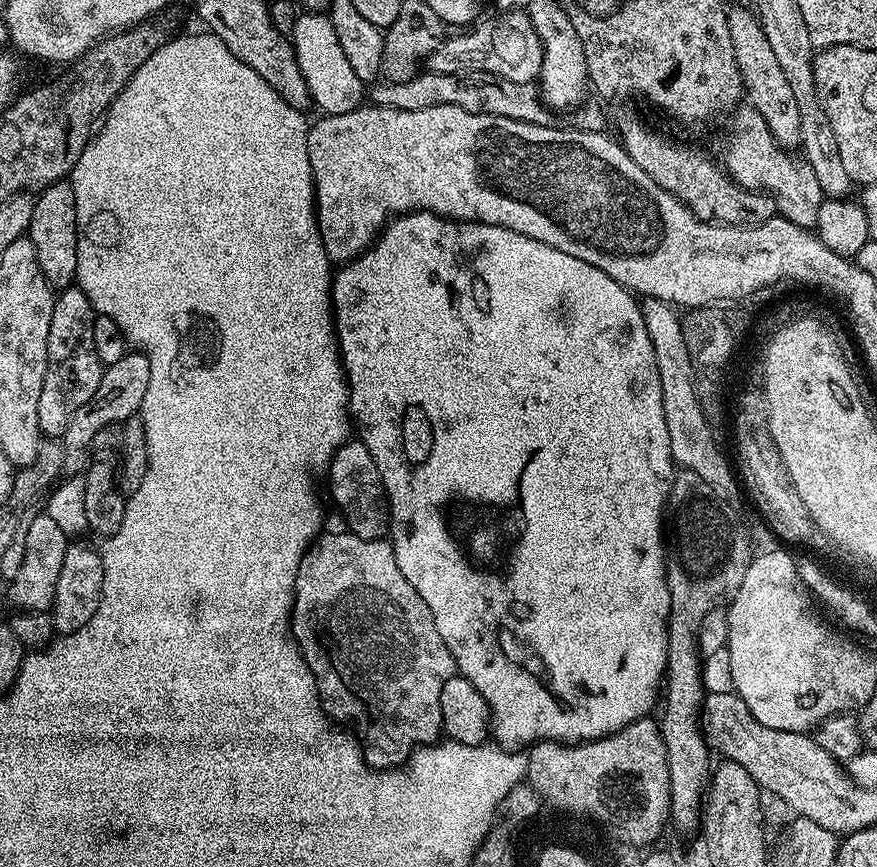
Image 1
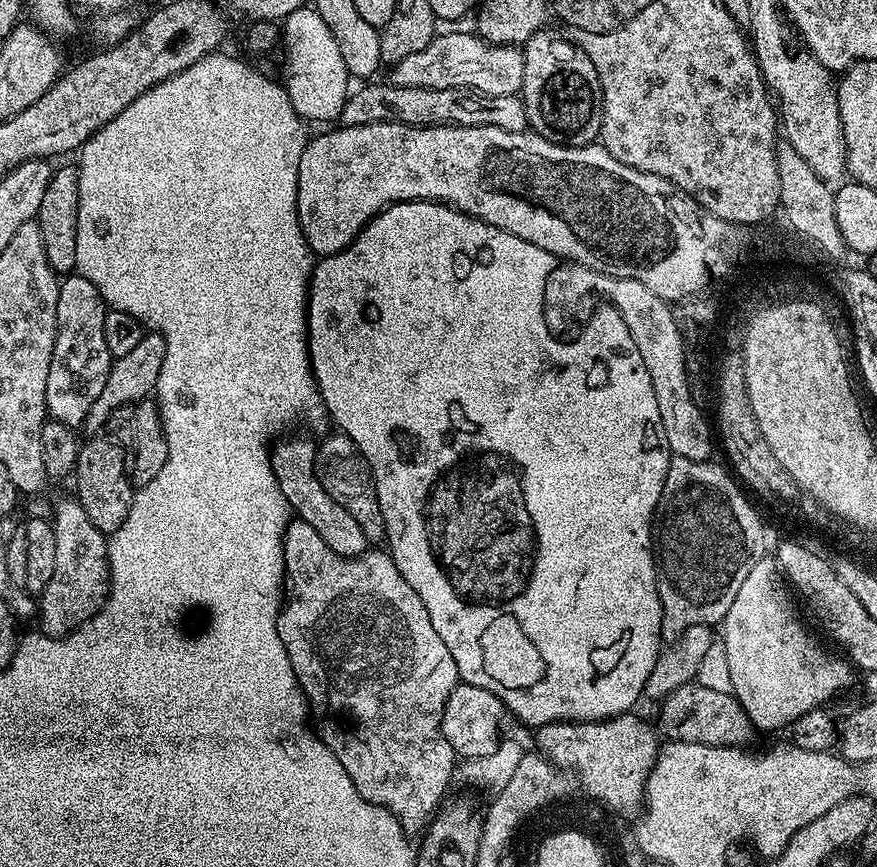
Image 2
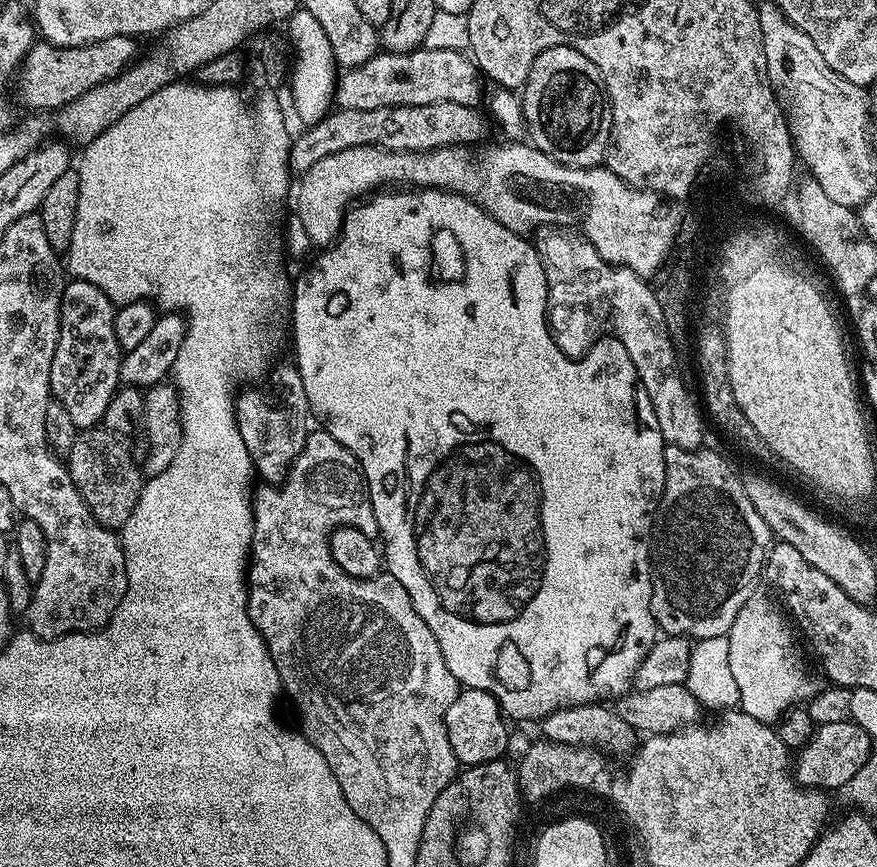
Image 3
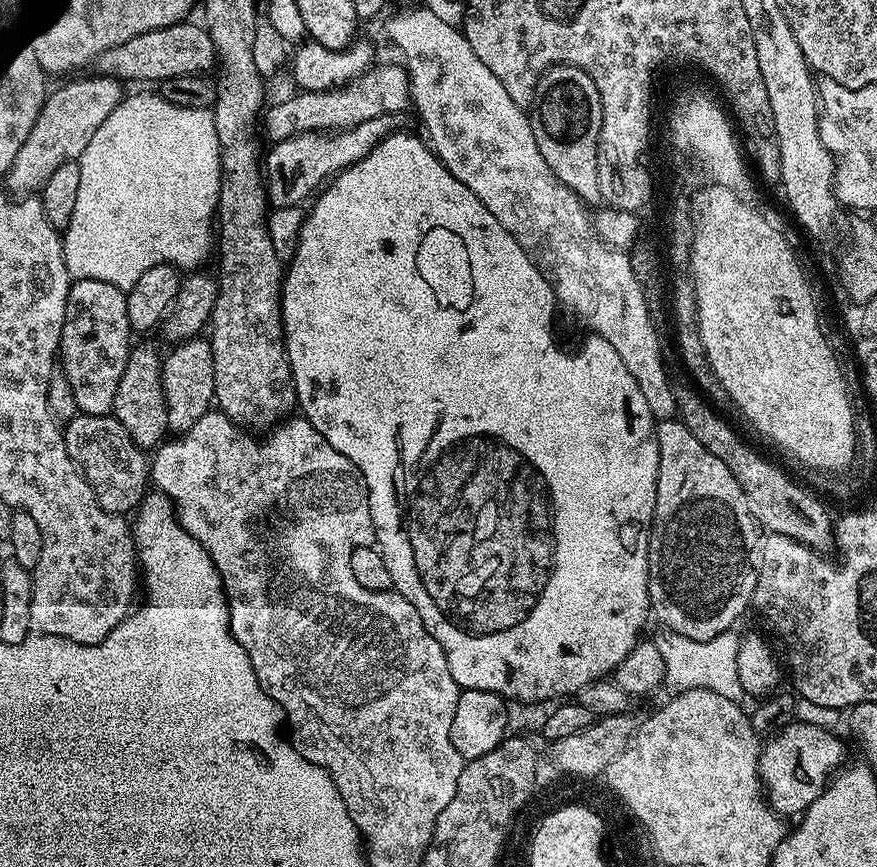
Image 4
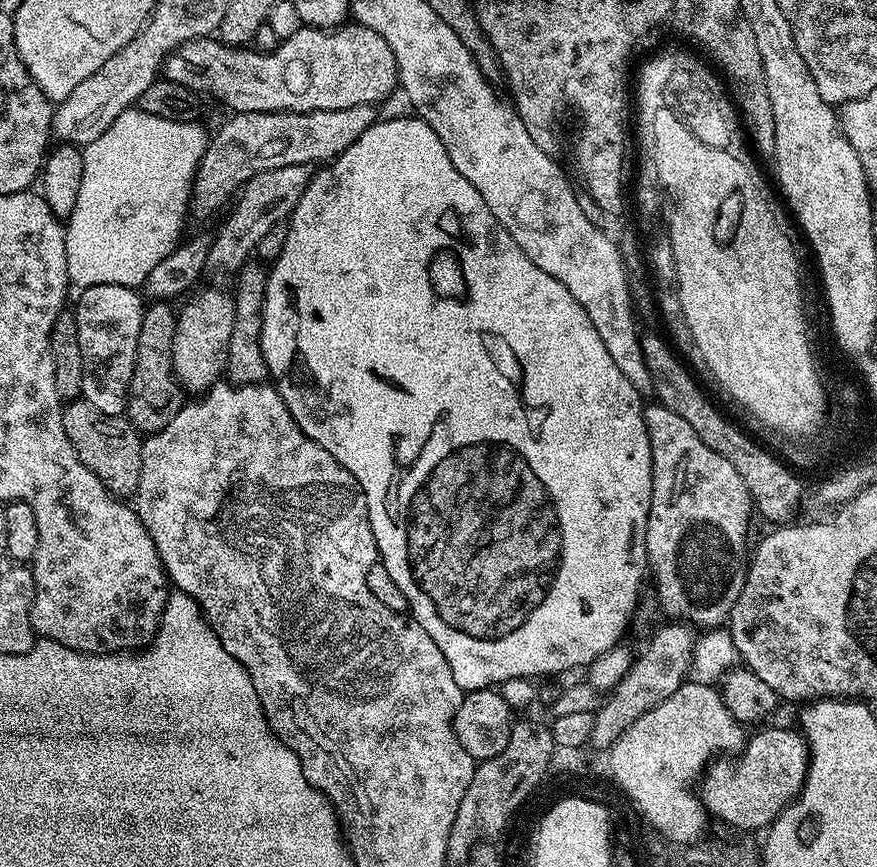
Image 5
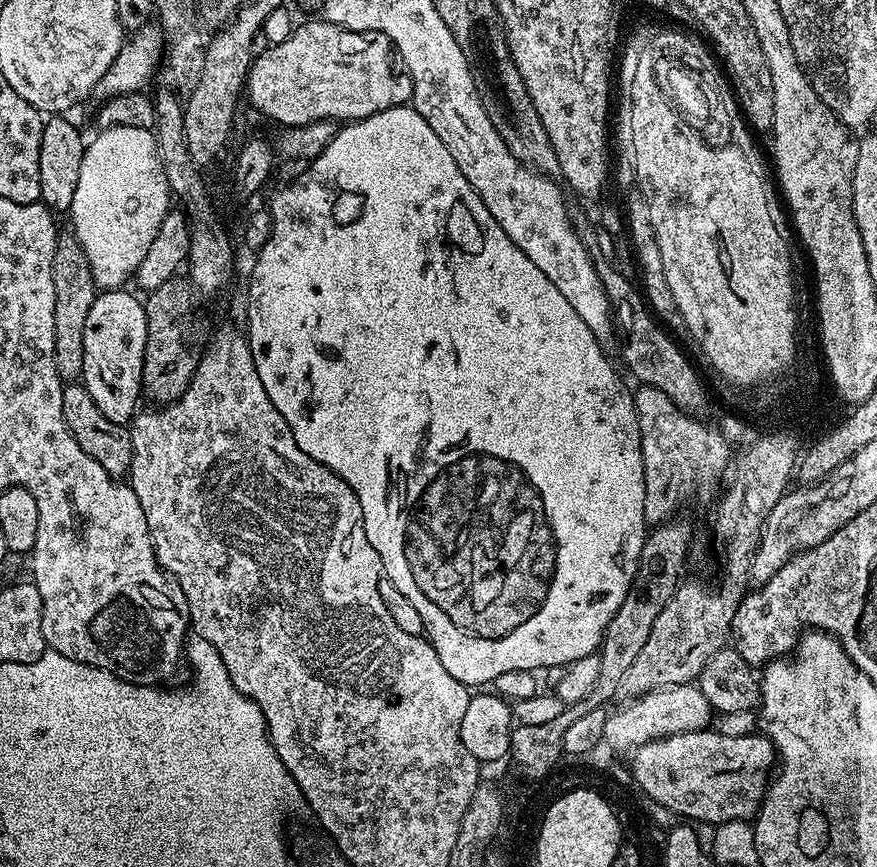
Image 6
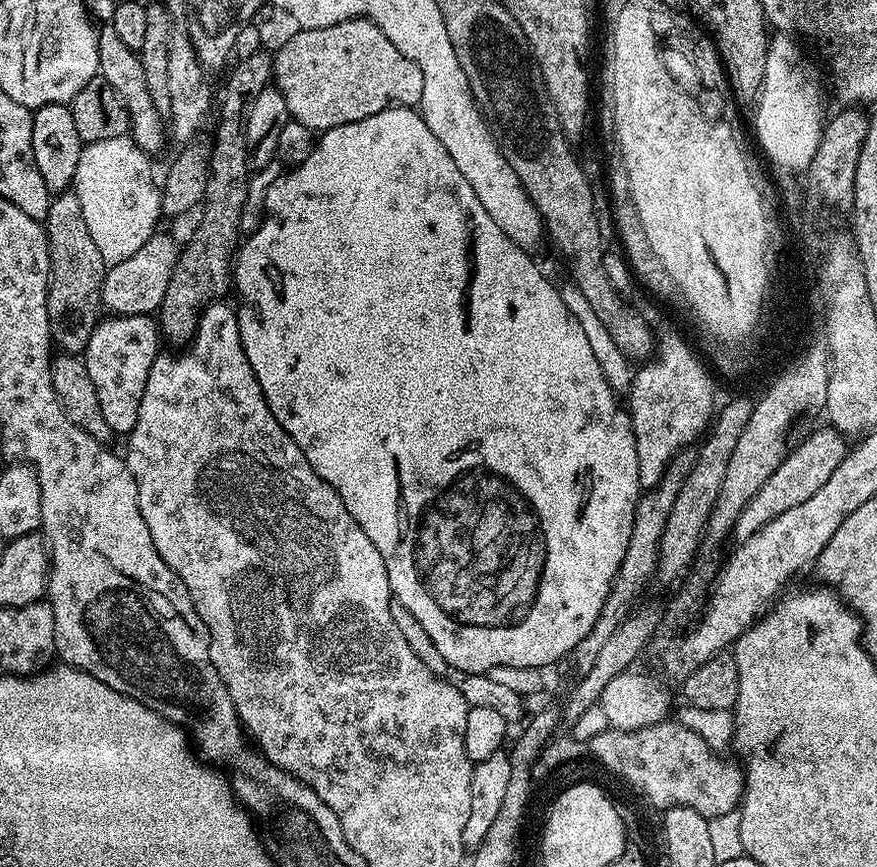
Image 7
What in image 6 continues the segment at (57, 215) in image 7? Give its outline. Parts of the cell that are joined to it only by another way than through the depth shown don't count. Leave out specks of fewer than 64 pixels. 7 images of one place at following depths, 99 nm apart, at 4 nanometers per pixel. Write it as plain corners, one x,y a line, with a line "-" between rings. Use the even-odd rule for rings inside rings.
57,235
54,250
54,362
60,379
76,382
82,377
82,334
86,334
86,317
98,294
86,250
77,242
75,235

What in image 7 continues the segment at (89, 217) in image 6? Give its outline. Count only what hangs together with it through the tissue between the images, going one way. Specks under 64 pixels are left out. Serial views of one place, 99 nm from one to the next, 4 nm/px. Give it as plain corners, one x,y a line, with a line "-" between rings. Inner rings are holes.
131,135
118,138
106,138
106,142
84,144
82,154
78,158
76,183
74,191
78,202
82,202
82,215
86,218
86,226
90,229
90,238
94,238
94,246
98,246
98,254
102,254
105,265
111,266
130,258
157,231
160,210
161,189
152,181
152,168
148,165
149,157
134,143

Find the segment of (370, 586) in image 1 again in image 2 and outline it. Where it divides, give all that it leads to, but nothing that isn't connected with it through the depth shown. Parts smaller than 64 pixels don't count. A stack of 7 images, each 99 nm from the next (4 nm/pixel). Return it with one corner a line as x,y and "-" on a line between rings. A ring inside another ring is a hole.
335,434
329,440
319,441
316,454
315,471
319,473
324,481
325,488
331,496
338,501
362,526
369,542
383,541
384,519
382,510
378,506
378,494
376,484
372,480
372,467
366,462
366,458
354,447
352,441
343,434
-
293,519
289,523
288,528
284,532
284,567
286,569
286,599
283,601
282,607
280,608
277,618
276,618
276,629
278,630
278,638
282,638
282,646
286,650
286,654
290,658
292,663
292,669
296,672
296,683
299,684
300,689
304,691
304,698
308,701
308,706
311,715
320,723
320,728
318,727
319,735
322,737
325,744
335,752
338,762
342,762
342,766
346,770
346,774
352,779
352,783
356,785
358,794
363,800
369,800
372,804
379,804
385,812
391,812
393,816
396,817
400,822
401,828
404,829
405,833
413,834
425,825
426,819
437,809
436,803
440,800
440,795
443,794
444,788
448,782
448,779
452,776
452,766
455,762
458,762
458,757
456,751
450,746
450,742
446,742
446,738
442,734
442,710
446,704
446,698
450,696
450,690
454,690
458,681
460,680
460,675
458,674
458,666
454,666
454,658
450,658
450,650
446,650
446,642
442,642
442,638
438,638
438,630
434,630
434,626
430,622
430,614
426,614
426,606
422,606
422,598
418,597
415,593
414,588
406,582
406,578
402,577
401,571
398,570
393,560
388,553
380,551
375,552
375,550
370,550
360,556
353,557
343,557
338,556
334,553
322,540
318,537
318,532
313,529
312,526
300,519

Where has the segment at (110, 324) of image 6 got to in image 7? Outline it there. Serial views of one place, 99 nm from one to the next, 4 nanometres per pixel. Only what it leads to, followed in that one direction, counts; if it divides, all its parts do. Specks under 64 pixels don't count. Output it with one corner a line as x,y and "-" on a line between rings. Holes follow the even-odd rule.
151,315
104,318
97,323
94,334
90,334
82,359
86,370
90,370
94,390
98,390
98,406
102,406
106,426
110,426
112,433
127,434
134,430
138,406
142,406
142,393
146,390
146,378
150,378
150,366
154,366
161,351
160,344
160,330

